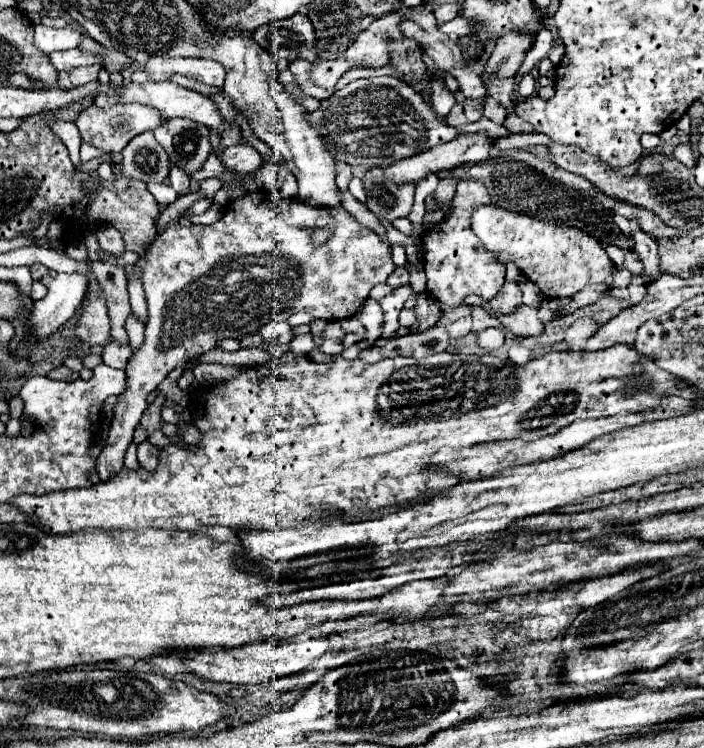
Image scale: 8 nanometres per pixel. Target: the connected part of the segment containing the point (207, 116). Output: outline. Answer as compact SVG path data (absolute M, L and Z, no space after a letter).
M128 82L120 88L120 98L118 102L126 102L126 104L146 104L146 106L152 106L160 112L160 116L164 120L170 120L170 118L190 118L194 122L200 122L200 124L206 124L208 128L218 128L222 124L222 118L218 114L218 108L214 106L214 102L210 98L204 98L202 94L194 92L194 90L186 90L174 82L142 82L142 84L134 84L134 82Z

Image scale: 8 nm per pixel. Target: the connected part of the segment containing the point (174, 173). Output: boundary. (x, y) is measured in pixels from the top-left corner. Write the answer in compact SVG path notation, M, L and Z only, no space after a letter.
M170 168L168 174L168 184L178 192L178 194L186 194L188 192L188 184L190 184L190 176L186 176L186 172L182 172L182 168Z

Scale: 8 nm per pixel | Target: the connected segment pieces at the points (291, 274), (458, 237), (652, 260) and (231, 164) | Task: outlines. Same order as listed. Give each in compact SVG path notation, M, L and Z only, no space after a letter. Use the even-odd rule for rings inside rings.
M262 188L262 192L248 192L244 198L232 200L224 210L228 212L214 224L192 224L188 228L176 224L166 228L136 262L136 266L142 268L142 286L150 318L144 344L126 364L126 390L118 396L106 446L96 460L96 470L102 480L122 470L134 428L148 408L146 396L158 388L170 370L206 354L224 338L240 340L246 334L258 332L270 320L288 320L296 312L308 312L328 322L350 318L364 304L370 290L386 282L396 268L390 256L390 244L376 232L360 226L360 222L342 208L316 208L300 200L286 200L278 192ZM318 228L330 228L332 232L322 246L314 246L310 238Z
M460 180L450 216L420 236L422 262L428 276L428 294L446 306L462 306L464 298L470 294L476 294L488 302L498 294L498 282L504 282L506 266L498 264L492 252L486 252L486 246L470 228L474 208L482 204L492 204L486 186L478 180Z
M630 220L630 238L636 242L634 250L640 254L642 262L644 262L644 268L646 268L646 278L648 282L654 282L658 278L658 244L652 236L648 236L638 220Z
M238 144L238 146L230 146L226 148L220 156L220 162L224 164L224 168L228 172L234 174L248 174L254 172L262 166L262 156L248 144Z

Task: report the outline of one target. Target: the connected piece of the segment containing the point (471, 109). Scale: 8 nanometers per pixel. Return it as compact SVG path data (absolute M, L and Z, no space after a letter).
M466 100L464 112L466 112L466 118L468 118L470 122L474 122L474 120L478 120L478 118L482 116L482 104L478 104L478 102L474 102L474 100Z

